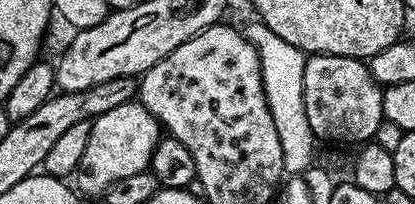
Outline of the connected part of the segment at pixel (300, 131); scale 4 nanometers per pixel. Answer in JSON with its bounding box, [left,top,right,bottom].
[247,22,315,174]

